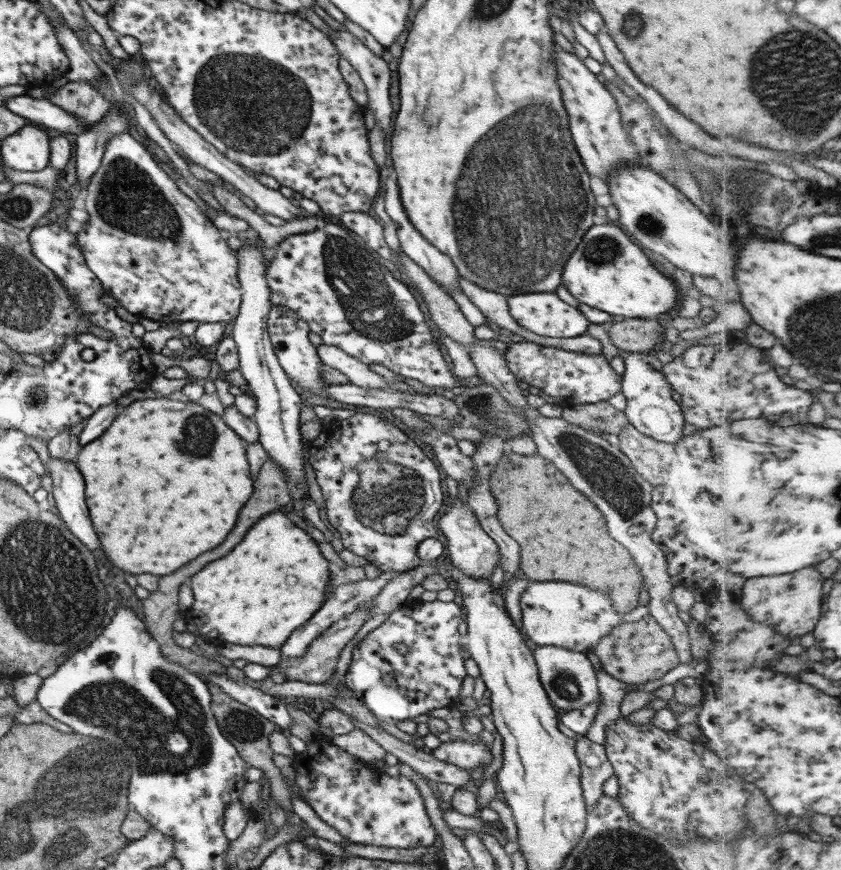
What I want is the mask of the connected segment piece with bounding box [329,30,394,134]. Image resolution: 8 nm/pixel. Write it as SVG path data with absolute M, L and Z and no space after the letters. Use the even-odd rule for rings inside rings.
M335 30L329 36L342 58L346 58L353 70L364 81L367 91L367 105L374 111L376 124L384 134L390 128L394 106L390 102L390 79L392 74L382 57L375 56L351 33Z

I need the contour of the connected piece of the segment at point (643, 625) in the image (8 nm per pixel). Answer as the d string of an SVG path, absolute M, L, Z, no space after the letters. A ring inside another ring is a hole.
M646 615L637 622L620 622L608 635L602 637L594 653L608 674L635 687L662 678L681 664L670 635L652 615Z

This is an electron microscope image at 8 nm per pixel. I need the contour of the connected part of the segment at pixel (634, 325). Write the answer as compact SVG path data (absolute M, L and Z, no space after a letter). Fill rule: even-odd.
M625 318L606 327L612 344L630 353L646 353L658 344L658 336L664 335L664 328L658 322L641 318Z

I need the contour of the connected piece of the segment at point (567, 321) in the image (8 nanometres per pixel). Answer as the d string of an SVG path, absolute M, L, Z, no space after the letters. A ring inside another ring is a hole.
M516 294L508 297L508 309L512 318L528 332L550 338L574 338L584 335L589 320L584 314L566 302L562 302L556 294Z

